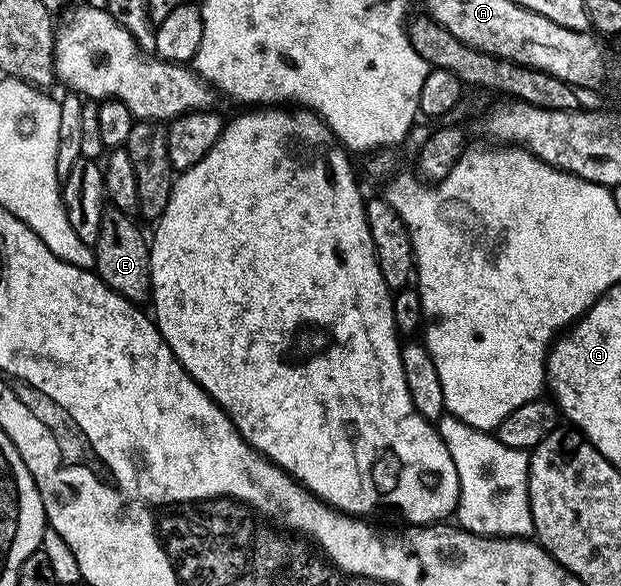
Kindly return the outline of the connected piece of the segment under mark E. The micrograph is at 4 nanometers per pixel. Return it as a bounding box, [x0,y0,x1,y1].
[92,204,151,303]

